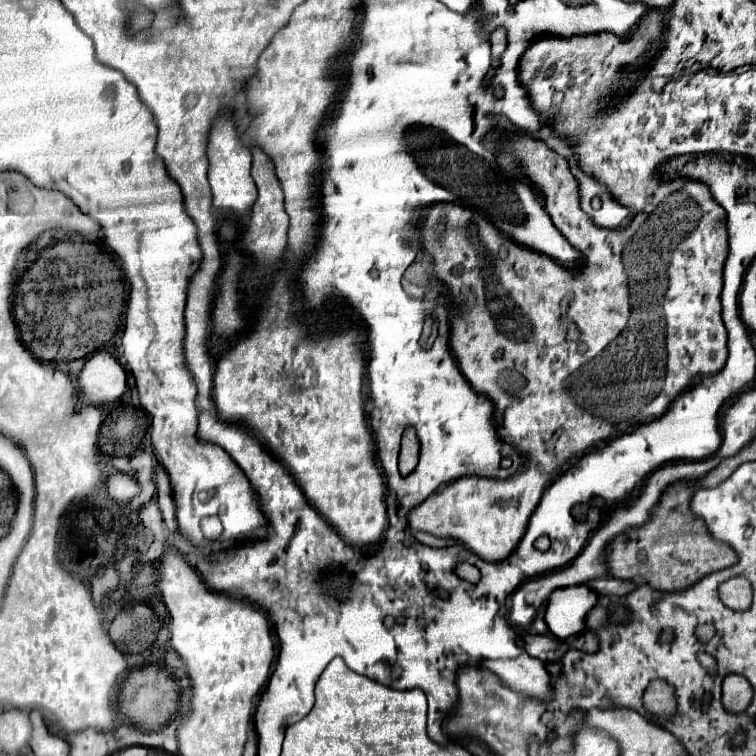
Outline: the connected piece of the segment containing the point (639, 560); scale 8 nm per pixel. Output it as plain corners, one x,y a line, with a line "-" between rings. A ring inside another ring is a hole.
737,453
729,459
723,459
711,473
699,481
679,481
673,483
661,497
661,503
655,507
653,517
639,529
631,529
625,535
619,535
607,553
609,571
613,577
647,583
657,591
683,591
695,585
705,575
727,569
737,563
737,553
729,543
717,541
707,531
705,523
691,511
689,501
697,487
715,487
723,483
743,461
743,453

